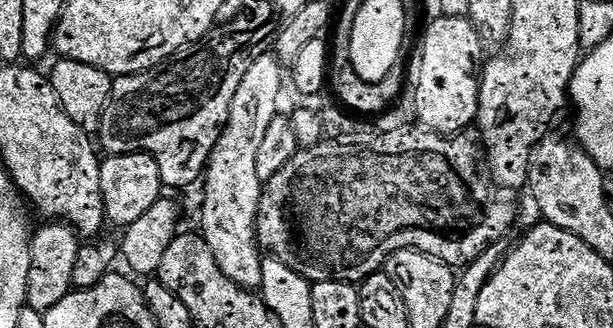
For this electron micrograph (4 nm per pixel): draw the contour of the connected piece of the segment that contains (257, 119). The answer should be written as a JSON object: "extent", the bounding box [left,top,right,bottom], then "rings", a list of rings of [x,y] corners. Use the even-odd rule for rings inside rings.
{"extent":[198,54,286,290],"rings":[[[264,54],[257,55],[253,60],[251,66],[246,70],[246,74],[242,78],[242,86],[238,86],[238,94],[234,94],[232,105],[228,111],[228,123],[224,125],[220,136],[216,139],[215,146],[212,147],[212,152],[208,155],[207,165],[202,173],[202,185],[204,184],[204,201],[200,204],[200,228],[198,228],[199,235],[204,237],[206,246],[210,246],[210,254],[214,254],[214,262],[218,262],[218,266],[222,270],[222,274],[226,274],[226,278],[230,278],[230,282],[234,282],[239,288],[246,288],[249,290],[259,289],[262,282],[262,249],[259,242],[256,241],[256,215],[258,214],[258,206],[260,205],[260,193],[262,191],[262,182],[258,178],[258,145],[262,142],[263,135],[266,134],[266,126],[270,126],[270,122],[277,116],[274,101],[277,100],[279,87],[285,79],[286,72],[282,69],[281,61],[275,55]]]}

